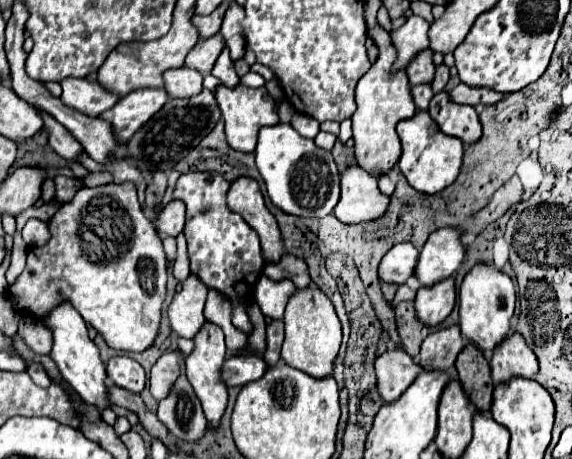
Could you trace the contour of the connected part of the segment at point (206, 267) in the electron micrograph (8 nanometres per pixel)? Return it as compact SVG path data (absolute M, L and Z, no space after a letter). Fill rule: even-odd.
M215 171L203 173L185 173L179 177L173 197L185 201L187 205L187 225L185 237L189 247L191 271L201 277L201 281L211 287L219 289L231 303L233 303L233 325L245 333L251 333L253 325L247 317L245 303L253 299L253 287L259 279L259 269L263 271L265 259L261 253L257 233L245 223L245 219L227 209L225 193L229 189L229 181L225 181Z

